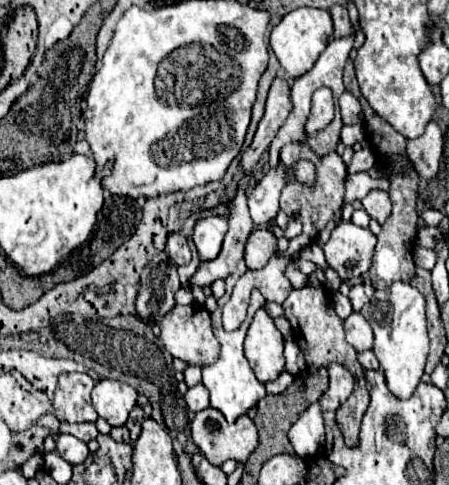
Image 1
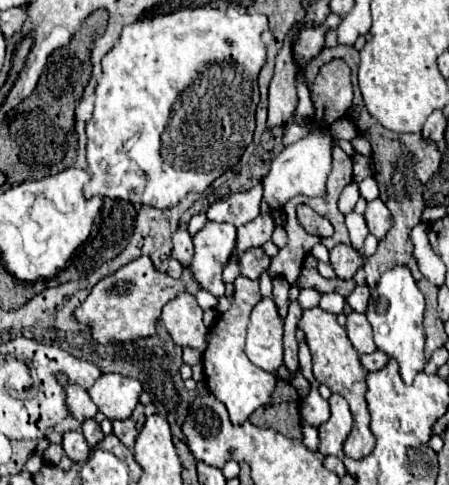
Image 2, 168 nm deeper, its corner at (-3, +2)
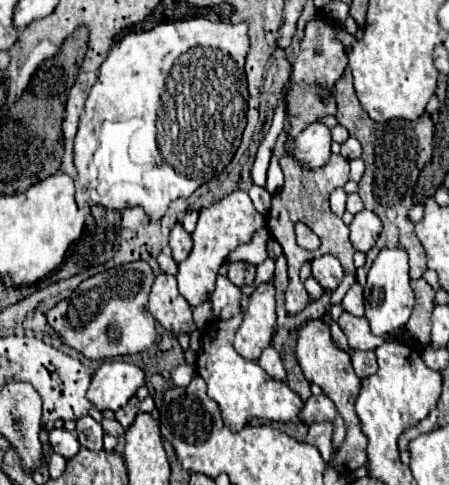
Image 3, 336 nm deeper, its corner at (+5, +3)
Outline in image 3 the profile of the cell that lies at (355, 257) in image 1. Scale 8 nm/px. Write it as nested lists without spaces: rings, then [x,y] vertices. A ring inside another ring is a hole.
[[[324,255],[324,257],[318,257],[318,259],[312,261],[310,277],[316,279],[322,285],[322,289],[334,291],[340,285],[340,281],[344,277],[344,271],[342,271],[340,261],[336,261],[336,257]]]

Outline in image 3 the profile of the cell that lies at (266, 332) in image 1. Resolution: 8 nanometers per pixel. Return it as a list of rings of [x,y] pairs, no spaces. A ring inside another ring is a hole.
[[[260,283],[250,295],[244,321],[236,333],[236,351],[250,361],[256,361],[264,347],[270,345],[276,327],[276,299],[274,285]]]

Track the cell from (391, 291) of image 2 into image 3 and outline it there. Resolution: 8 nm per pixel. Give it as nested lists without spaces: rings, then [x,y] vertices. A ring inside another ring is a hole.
[[[390,247],[378,253],[368,271],[368,283],[364,287],[364,303],[366,303],[366,319],[370,321],[370,329],[374,335],[394,335],[396,329],[406,325],[415,305],[415,295],[410,287],[408,253],[404,249]]]

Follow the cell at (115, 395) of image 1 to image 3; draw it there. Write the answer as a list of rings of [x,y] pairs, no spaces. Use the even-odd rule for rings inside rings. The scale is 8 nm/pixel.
[[[106,361],[92,377],[88,399],[100,409],[120,409],[146,383],[140,367],[126,361]]]

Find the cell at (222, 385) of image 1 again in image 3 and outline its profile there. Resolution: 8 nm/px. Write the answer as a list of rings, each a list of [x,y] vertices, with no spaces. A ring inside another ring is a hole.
[[[242,315],[228,321],[212,321],[204,333],[204,351],[196,357],[196,371],[208,383],[208,397],[212,397],[222,411],[224,425],[230,431],[240,431],[250,419],[268,419],[280,423],[298,423],[302,399],[286,385],[286,381],[272,379],[258,363],[240,357],[234,349],[234,335],[242,323]]]

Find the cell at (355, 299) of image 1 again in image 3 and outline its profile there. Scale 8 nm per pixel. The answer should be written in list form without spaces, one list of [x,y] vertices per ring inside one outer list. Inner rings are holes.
[[[354,283],[346,297],[342,299],[342,307],[344,311],[356,315],[356,317],[364,317],[364,301],[362,301],[362,285],[360,283]]]

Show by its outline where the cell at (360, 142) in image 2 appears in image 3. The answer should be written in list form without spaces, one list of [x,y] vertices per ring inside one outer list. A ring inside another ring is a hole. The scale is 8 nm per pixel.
[[[350,137],[344,145],[342,145],[342,151],[340,151],[340,155],[342,157],[346,157],[346,159],[358,159],[360,157],[360,143],[358,143],[358,139],[354,139],[354,137]]]

